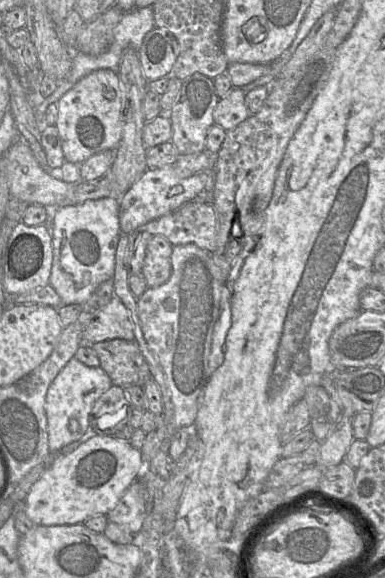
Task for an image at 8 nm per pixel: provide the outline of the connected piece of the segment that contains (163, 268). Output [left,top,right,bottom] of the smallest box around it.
[142,235,173,288]

